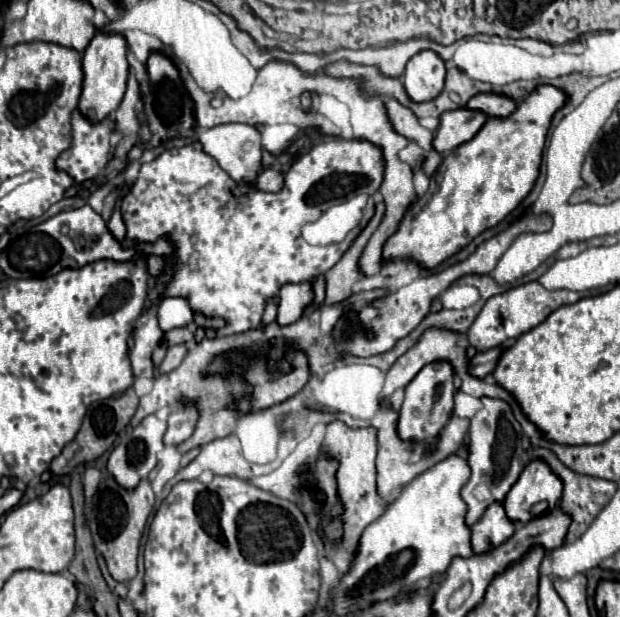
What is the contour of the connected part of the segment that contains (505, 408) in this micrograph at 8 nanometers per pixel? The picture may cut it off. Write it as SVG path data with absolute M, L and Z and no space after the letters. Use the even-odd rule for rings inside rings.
M482 397L482 403L484 403L484 407L470 419L470 431L468 431L468 449L470 449L472 477L462 487L462 499L468 505L468 515L466 515L466 523L468 525L474 525L490 503L502 501L506 497L506 493L510 491L510 487L516 483L516 479L522 473L522 469L524 469L520 457L516 455L518 441L522 441L522 427L520 427L520 423L514 417L512 405L508 401L492 399L492 397ZM486 471L494 471L496 473L498 485L492 489L492 499L490 501L478 501L472 495L472 489L480 483L480 479L484 477Z

